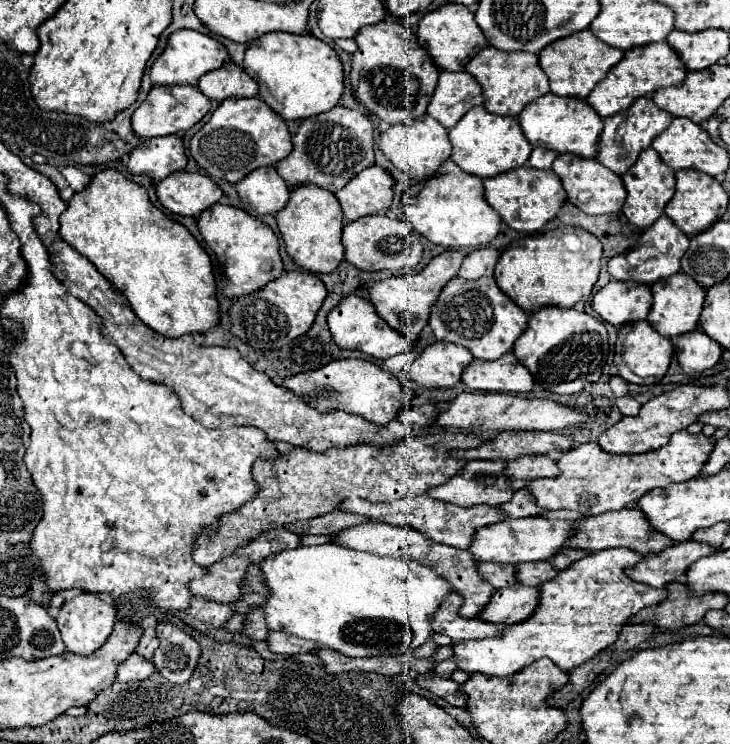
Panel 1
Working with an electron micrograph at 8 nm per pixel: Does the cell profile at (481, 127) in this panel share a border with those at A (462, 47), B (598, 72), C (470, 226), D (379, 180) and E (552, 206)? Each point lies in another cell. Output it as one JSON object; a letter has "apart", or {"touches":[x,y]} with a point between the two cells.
{"A":"apart","B":"apart","C":{"touches":[465,171]},"D":"apart","E":{"touches":[504,171]}}

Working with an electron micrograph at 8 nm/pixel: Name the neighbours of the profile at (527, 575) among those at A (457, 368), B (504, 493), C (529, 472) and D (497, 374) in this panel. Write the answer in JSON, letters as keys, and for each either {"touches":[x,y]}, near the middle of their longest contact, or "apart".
{"A":"apart","B":"apart","C":"apart","D":"apart"}

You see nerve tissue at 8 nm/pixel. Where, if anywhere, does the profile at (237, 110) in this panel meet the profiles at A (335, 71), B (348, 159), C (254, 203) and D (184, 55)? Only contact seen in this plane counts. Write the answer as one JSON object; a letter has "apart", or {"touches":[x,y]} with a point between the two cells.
{"A":{"touches":[271,108]},"B":{"touches":[291,143]},"C":{"touches":[254,170]},"D":"apart"}

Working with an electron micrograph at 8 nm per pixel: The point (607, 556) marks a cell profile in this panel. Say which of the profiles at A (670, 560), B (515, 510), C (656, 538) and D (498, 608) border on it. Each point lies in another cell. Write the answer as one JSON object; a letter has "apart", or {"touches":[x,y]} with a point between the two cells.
{"A":{"touches":[638,581]},"B":"apart","C":{"touches":[617,547]},"D":{"touches":[526,617]}}

